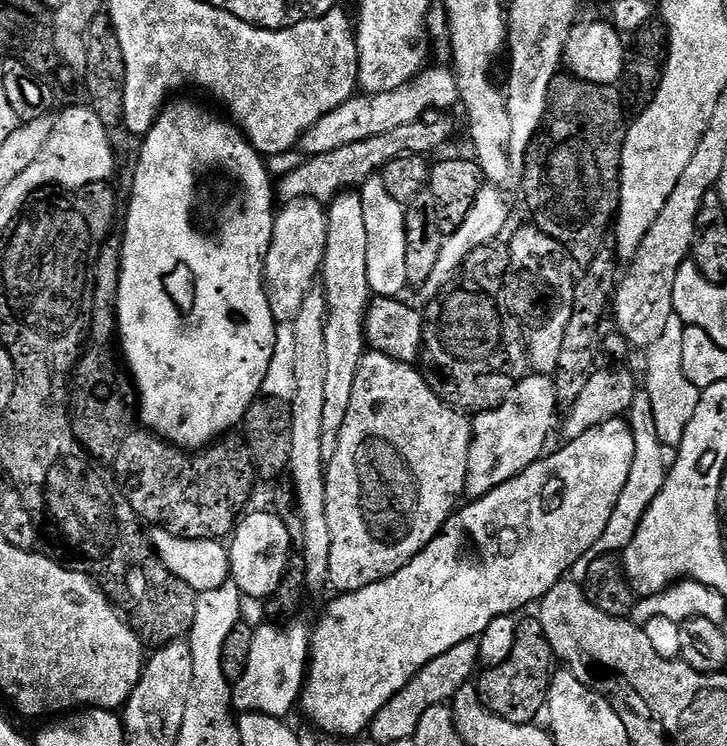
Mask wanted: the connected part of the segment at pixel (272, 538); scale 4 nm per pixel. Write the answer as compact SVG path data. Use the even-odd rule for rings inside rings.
M249 511L237 523L230 537L228 561L232 567L231 583L235 584L245 597L270 597L278 590L278 586L287 572L288 562L293 555L294 543L287 532L283 518L276 515L275 511L264 513Z

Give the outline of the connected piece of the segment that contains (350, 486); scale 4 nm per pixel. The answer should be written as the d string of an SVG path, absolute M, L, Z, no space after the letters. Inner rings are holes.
M365 351L361 358L358 372L354 379L354 390L351 391L350 408L342 425L341 436L338 438L338 450L334 458L327 461L324 485L326 486L326 522L330 522L330 570L328 584L336 587L337 593L357 592L374 582L394 575L402 566L406 566L414 557L444 529L444 524L457 511L461 503L460 496L465 495L466 476L470 462L470 446L472 445L472 423L461 409L446 403L426 379L423 371L411 364L403 364L400 360L390 358L381 352Z

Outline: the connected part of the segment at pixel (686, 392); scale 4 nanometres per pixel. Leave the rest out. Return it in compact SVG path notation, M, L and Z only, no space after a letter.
M675 314L666 322L666 330L658 342L654 342L646 350L648 356L648 385L646 391L650 398L650 406L654 406L654 426L658 429L658 438L665 449L679 449L684 441L686 428L690 426L690 418L694 418L694 410L698 410L701 389L695 388L686 378L686 370L682 370L682 334L685 330L684 319Z

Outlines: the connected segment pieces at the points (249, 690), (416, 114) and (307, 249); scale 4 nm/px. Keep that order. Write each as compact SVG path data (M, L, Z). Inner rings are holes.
M264 622L261 628L257 627L254 631L254 642L250 642L250 662L246 662L246 674L242 674L240 680L235 681L232 690L232 703L241 713L246 712L261 712L267 716L279 716L281 718L287 717L287 712L292 707L297 707L298 701L301 699L304 691L304 682L306 679L306 673L310 667L310 628L304 624L298 624L299 622L288 622L281 626L279 623Z
M448 67L425 69L416 78L415 82L404 84L389 92L373 92L371 94L357 94L351 100L326 114L313 126L302 139L299 151L305 152L305 157L321 156L330 150L338 150L342 146L350 146L354 142L366 142L366 138L378 138L378 134L387 134L397 126L406 123L418 123L434 110L452 110L459 105L462 93L457 86L455 73ZM448 108L448 109L446 109ZM430 111L430 112L428 112Z
M310 198L292 200L285 203L277 211L270 250L264 256L264 286L268 289L270 310L277 325L290 324L298 318L302 304L306 302L306 298L312 292L318 277L321 275L324 255L327 253L327 224L328 213L325 205L319 200L311 200Z

